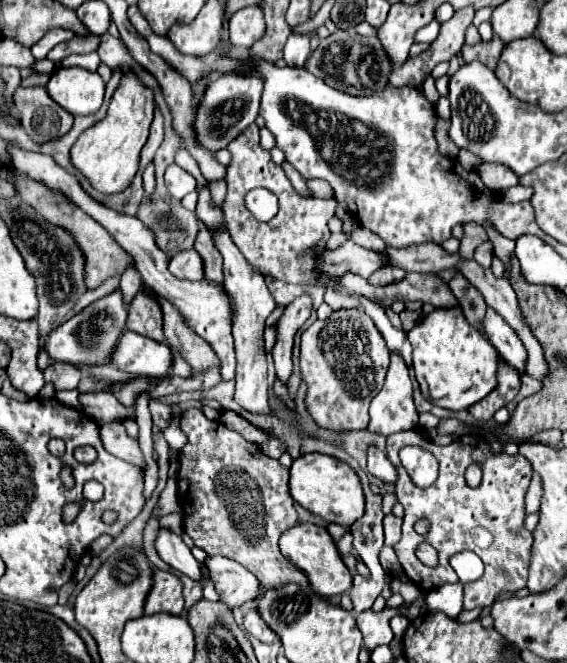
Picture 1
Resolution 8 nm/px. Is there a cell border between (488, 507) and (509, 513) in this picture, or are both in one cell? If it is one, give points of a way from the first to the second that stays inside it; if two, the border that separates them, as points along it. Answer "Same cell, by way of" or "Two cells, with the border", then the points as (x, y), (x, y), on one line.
Same cell, by way of (499, 511)

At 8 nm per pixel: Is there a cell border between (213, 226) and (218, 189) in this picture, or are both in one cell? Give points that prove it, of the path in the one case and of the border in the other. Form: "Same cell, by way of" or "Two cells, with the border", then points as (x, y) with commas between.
Two cells, with the border (206, 186), (209, 188), (209, 191), (211, 192), (212, 202), (214, 202), (214, 204), (217, 204), (218, 206), (221, 206)

